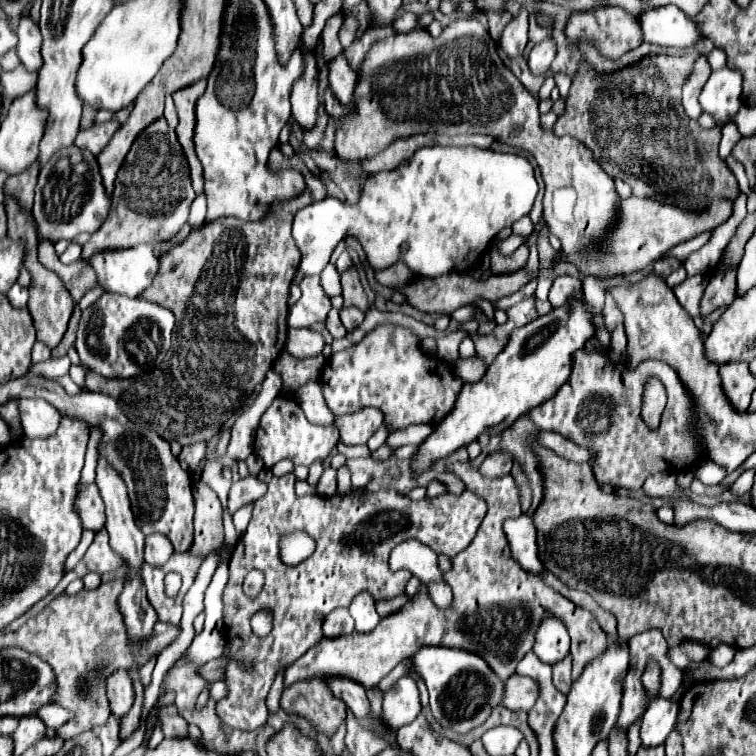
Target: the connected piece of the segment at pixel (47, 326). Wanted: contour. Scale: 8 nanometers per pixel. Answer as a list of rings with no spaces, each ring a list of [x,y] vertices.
[[[30,255],[30,259],[26,259],[26,269],[30,273],[34,273],[34,287],[30,289],[30,301],[28,301],[28,311],[32,315],[32,321],[34,321],[34,327],[36,327],[36,339],[46,343],[50,349],[54,349],[64,333],[66,333],[66,327],[68,327],[68,321],[70,321],[70,315],[72,315],[72,309],[74,309],[74,299],[70,297],[70,293],[66,291],[64,283],[60,281],[60,277],[52,271],[48,271],[40,261],[38,261],[38,255]]]

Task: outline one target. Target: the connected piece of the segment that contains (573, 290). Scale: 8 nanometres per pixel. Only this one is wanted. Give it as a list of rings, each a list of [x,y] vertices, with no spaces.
[[[572,275],[556,277],[548,295],[548,301],[552,303],[552,307],[562,307],[562,303],[566,303],[570,295],[582,295],[582,279]]]

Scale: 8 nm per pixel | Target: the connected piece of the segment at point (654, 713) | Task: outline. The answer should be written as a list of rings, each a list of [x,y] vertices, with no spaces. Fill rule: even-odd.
[[[656,699],[654,703],[650,703],[640,723],[642,747],[662,745],[674,727],[676,715],[678,715],[678,703],[672,703],[670,699]]]

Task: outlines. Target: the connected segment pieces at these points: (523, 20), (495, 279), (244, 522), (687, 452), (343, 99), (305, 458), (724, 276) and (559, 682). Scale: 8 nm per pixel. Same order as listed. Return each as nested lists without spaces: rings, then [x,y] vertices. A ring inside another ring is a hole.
[[[521,8],[519,15],[514,17],[502,31],[500,45],[506,55],[510,55],[510,57],[524,55],[524,49],[528,43],[528,16],[529,13]]]
[[[514,271],[514,273],[506,273],[506,275],[490,275],[488,279],[480,279],[480,281],[474,281],[472,277],[468,275],[460,275],[460,273],[448,273],[448,275],[442,275],[442,277],[416,277],[412,279],[408,285],[400,287],[400,293],[404,293],[406,301],[416,307],[418,311],[424,311],[424,313],[454,313],[456,309],[464,307],[464,305],[474,305],[478,299],[486,299],[490,303],[506,297],[506,295],[512,295],[516,291],[520,291],[526,283],[530,283],[534,279],[534,275],[530,271]]]
[[[246,505],[246,507],[240,507],[234,515],[232,515],[232,521],[234,521],[234,527],[238,531],[238,537],[244,535],[246,527],[248,527],[248,521],[250,521],[250,515],[252,515],[252,505]]]
[[[582,349],[578,355],[574,355],[572,375],[566,385],[560,387],[552,399],[530,411],[530,419],[540,431],[554,431],[566,439],[578,441],[578,435],[584,433],[582,427],[586,427],[586,431],[594,431],[596,439],[602,437],[602,475],[598,475],[598,483],[612,485],[616,489],[638,491],[652,473],[670,469],[684,471],[684,467],[690,469],[694,463],[704,459],[702,443],[698,443],[690,431],[692,399],[688,397],[688,391],[682,389],[682,381],[678,379],[676,371],[662,361],[644,361],[636,371],[628,371],[626,363],[614,365],[608,351],[588,355]],[[652,377],[664,383],[668,395],[666,409],[656,429],[648,429],[640,417],[644,385]]]
[[[342,53],[328,61],[328,81],[330,81],[330,87],[334,89],[340,103],[348,103],[352,99],[356,73],[348,65],[348,61]]]
[[[278,395],[272,407],[262,417],[260,427],[256,431],[256,443],[254,443],[254,453],[264,461],[264,469],[272,469],[282,459],[290,459],[294,465],[310,467],[312,461],[326,459],[332,453],[332,449],[338,445],[338,429],[334,425],[328,425],[328,427],[312,425],[304,417],[302,409],[295,405],[293,398]]]
[[[738,265],[726,269],[726,271],[718,271],[710,277],[708,289],[706,289],[706,293],[702,297],[702,305],[700,305],[704,317],[722,305],[730,305],[736,299],[736,295],[738,295],[736,293],[736,271],[738,271]]]
[[[568,655],[562,663],[552,665],[552,669],[554,669],[554,685],[556,685],[556,689],[558,689],[560,693],[568,695],[570,683],[572,683],[572,677],[570,677],[570,671],[572,671],[572,659],[570,659],[570,655]]]

